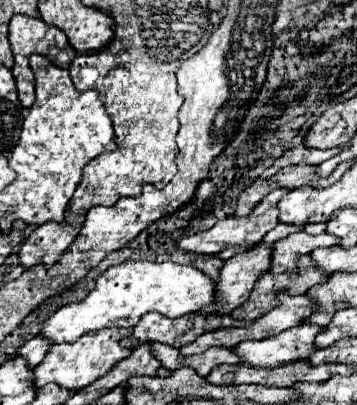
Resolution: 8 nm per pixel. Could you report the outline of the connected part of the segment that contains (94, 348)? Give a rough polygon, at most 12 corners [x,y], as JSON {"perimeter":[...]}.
{"perimeter":[[124,328],[54,344],[34,368],[38,388],[84,388],[130,356]]}

